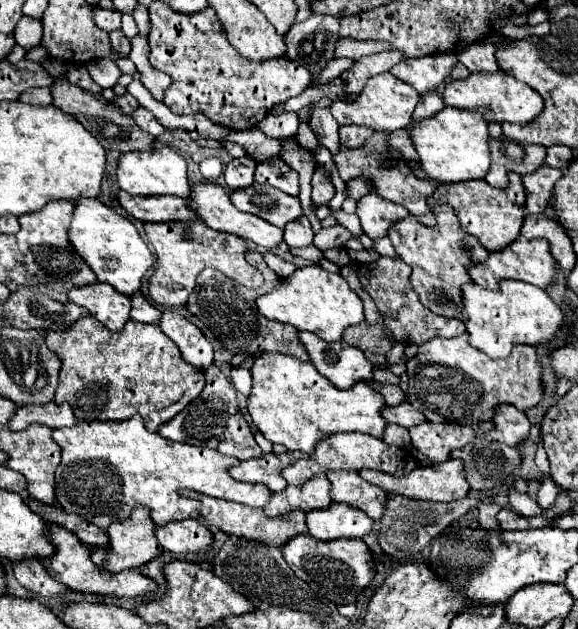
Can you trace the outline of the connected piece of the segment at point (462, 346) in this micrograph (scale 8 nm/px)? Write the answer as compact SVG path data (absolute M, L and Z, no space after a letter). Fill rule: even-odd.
M460 334L456 338L432 338L418 346L418 354L406 360L408 374L408 402L412 408L422 412L428 422L450 422L450 424L468 424L474 426L478 422L492 418L492 408L498 404L512 404L518 410L528 410L536 406L542 398L542 364L536 358L534 346L516 346L508 358L492 360L484 352L472 348L468 344L468 334Z

